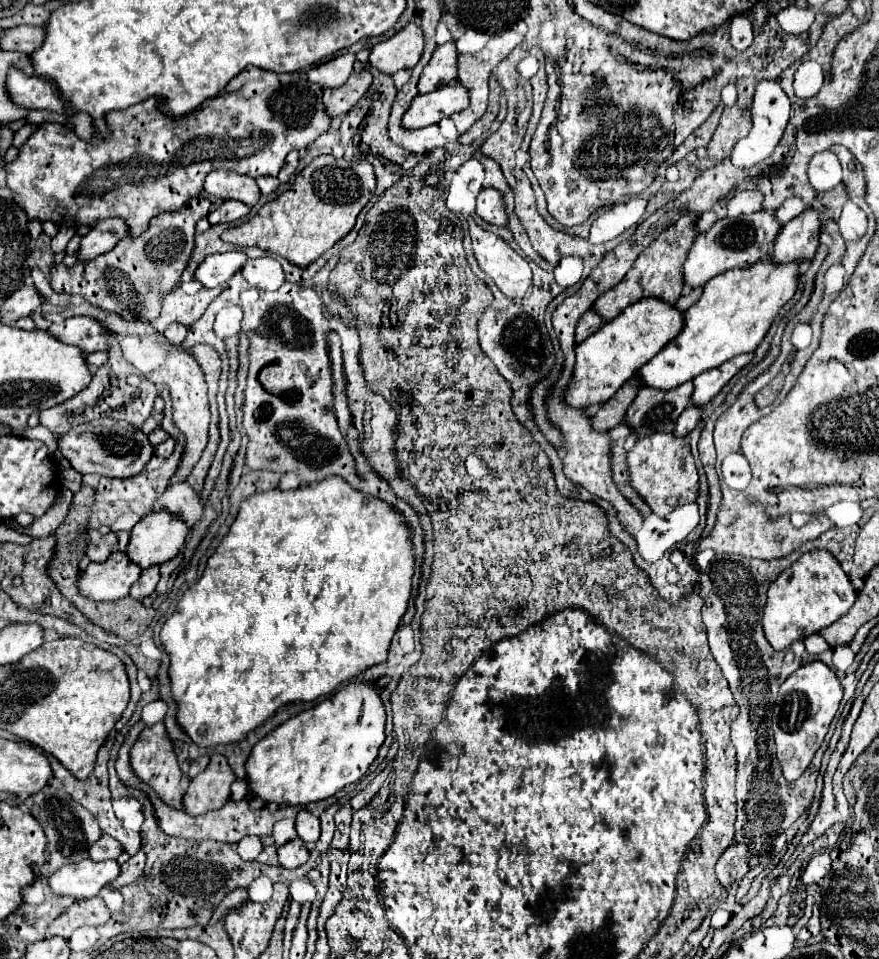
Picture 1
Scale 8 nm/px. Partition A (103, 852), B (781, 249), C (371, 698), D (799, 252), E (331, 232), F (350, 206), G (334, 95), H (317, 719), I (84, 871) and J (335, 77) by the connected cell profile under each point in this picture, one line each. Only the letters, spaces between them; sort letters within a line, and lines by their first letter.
A
B D
C H
E F
G
I
J

